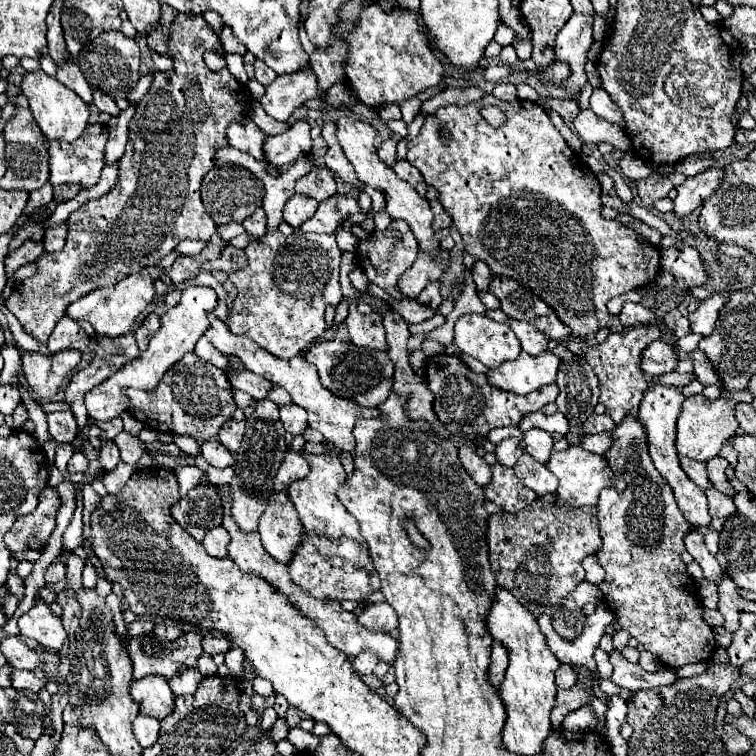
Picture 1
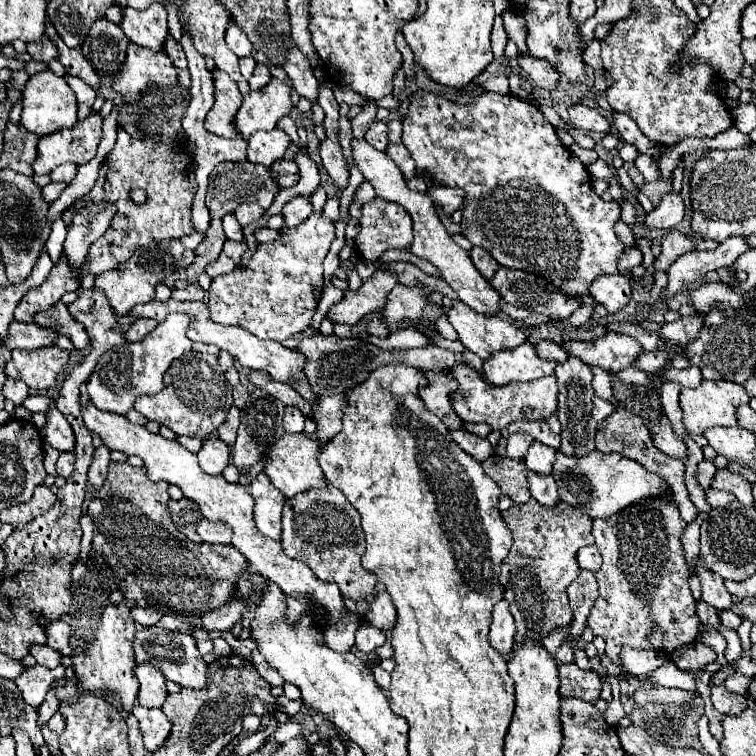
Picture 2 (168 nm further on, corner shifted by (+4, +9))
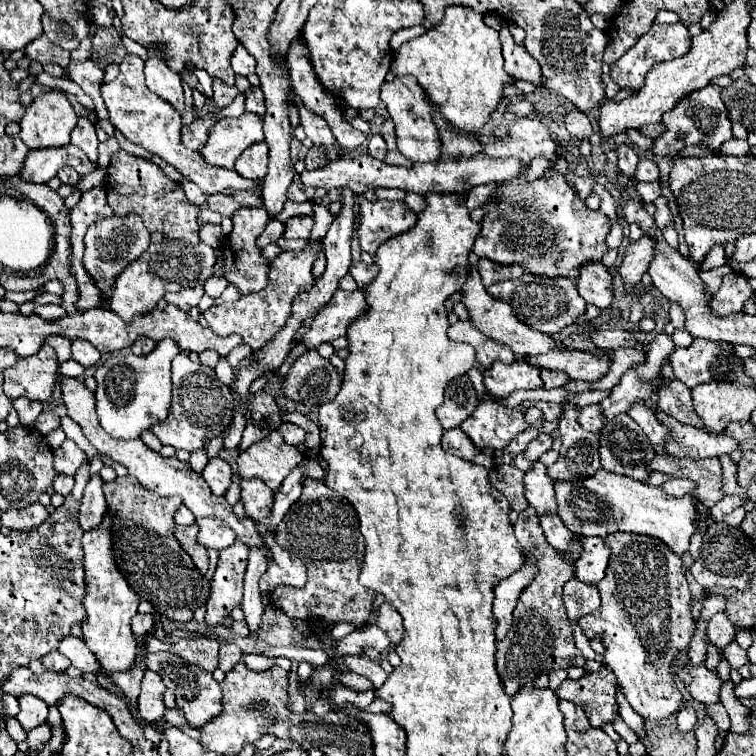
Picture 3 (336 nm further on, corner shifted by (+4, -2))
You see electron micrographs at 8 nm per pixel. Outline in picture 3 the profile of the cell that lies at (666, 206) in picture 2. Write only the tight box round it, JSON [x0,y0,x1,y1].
[620,235,656,287]

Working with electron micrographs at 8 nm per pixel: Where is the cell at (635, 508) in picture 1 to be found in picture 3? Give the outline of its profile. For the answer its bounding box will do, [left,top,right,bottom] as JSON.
[578,533,696,721]

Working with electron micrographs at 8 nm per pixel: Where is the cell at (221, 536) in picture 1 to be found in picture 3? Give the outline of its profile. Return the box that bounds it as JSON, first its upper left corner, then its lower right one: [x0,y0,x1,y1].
[196,517,236,551]

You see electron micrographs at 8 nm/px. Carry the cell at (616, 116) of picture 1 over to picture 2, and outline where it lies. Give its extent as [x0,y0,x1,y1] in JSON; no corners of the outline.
[612,112,660,158]

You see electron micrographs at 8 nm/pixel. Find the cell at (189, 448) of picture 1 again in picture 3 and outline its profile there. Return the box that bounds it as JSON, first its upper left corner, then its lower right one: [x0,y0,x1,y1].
[190,449,208,473]

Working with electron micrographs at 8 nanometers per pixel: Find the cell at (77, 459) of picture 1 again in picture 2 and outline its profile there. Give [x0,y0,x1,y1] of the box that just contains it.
[56,452,76,478]

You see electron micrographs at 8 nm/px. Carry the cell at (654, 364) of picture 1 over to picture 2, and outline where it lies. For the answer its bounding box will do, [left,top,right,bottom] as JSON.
[562,332,642,372]

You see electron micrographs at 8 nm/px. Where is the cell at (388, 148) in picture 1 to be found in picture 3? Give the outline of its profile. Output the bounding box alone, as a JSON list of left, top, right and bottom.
[368,133,386,159]

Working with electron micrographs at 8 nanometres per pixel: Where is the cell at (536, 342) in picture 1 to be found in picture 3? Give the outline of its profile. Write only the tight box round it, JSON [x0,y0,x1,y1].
[540,369,568,389]

